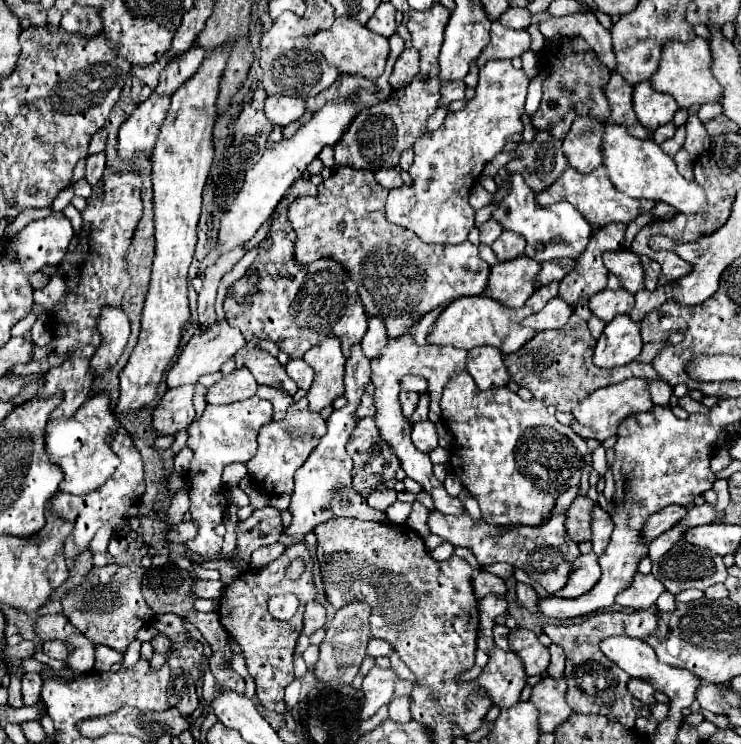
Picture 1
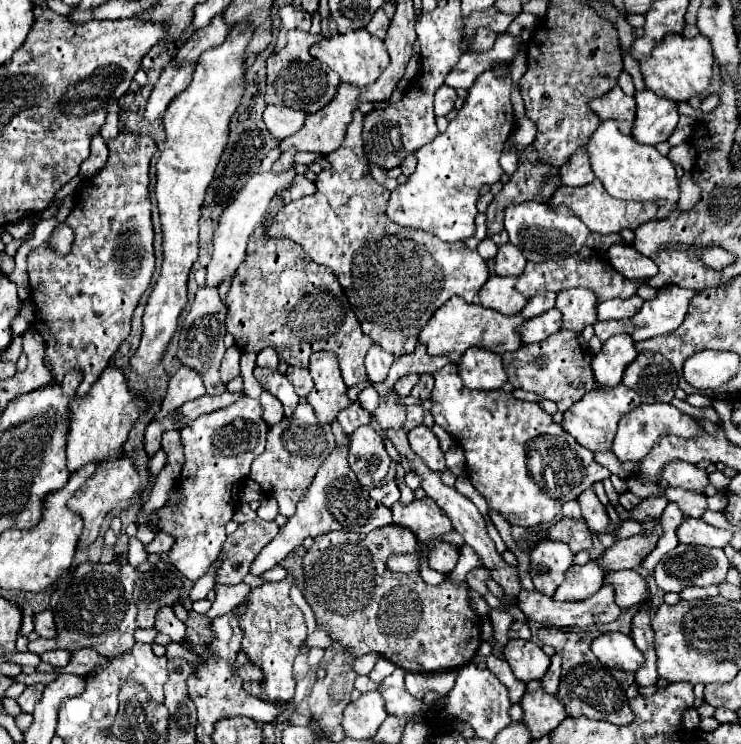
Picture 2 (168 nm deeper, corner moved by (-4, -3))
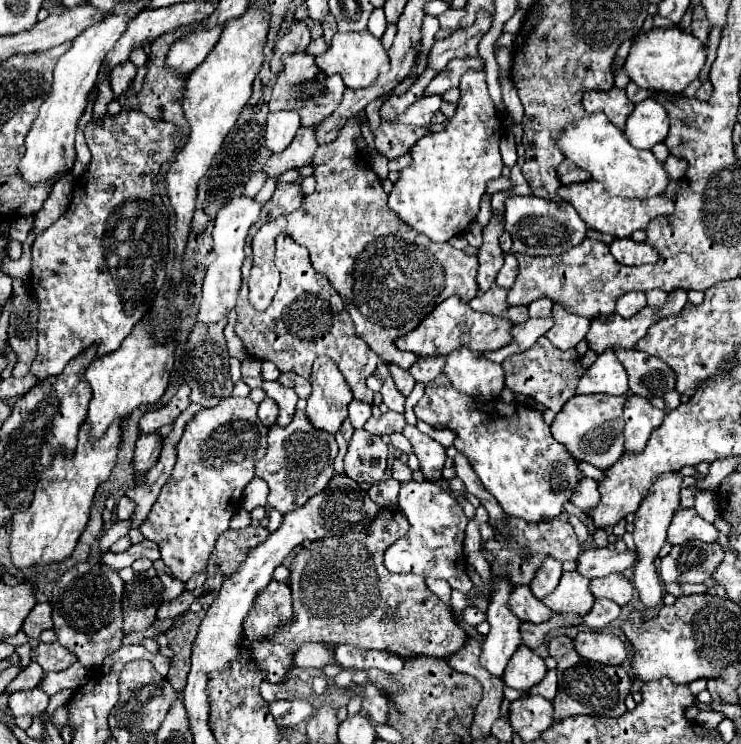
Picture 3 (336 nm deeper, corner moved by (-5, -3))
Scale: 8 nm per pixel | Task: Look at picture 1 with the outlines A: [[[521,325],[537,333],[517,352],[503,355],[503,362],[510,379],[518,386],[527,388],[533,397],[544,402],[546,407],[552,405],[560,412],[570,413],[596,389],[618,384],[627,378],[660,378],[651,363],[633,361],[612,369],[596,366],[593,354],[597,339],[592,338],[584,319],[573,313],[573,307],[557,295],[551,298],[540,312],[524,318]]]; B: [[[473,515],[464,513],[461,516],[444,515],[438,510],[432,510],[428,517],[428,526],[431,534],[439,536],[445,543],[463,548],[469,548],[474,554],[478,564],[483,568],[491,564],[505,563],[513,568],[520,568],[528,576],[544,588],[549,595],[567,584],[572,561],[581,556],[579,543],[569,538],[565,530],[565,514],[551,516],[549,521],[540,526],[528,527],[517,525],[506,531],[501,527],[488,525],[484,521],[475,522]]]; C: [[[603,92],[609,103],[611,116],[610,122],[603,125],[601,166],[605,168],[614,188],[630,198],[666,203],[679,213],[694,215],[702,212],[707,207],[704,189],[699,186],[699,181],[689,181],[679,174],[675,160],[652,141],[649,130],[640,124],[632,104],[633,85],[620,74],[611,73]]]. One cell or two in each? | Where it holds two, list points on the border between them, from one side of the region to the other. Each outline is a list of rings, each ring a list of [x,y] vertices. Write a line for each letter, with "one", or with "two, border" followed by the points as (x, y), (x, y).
A: two, border (573, 313), (558, 329), (543, 329), (537, 333)
B: one
C: two, border (610, 122), (623, 125), (635, 137), (650, 137)

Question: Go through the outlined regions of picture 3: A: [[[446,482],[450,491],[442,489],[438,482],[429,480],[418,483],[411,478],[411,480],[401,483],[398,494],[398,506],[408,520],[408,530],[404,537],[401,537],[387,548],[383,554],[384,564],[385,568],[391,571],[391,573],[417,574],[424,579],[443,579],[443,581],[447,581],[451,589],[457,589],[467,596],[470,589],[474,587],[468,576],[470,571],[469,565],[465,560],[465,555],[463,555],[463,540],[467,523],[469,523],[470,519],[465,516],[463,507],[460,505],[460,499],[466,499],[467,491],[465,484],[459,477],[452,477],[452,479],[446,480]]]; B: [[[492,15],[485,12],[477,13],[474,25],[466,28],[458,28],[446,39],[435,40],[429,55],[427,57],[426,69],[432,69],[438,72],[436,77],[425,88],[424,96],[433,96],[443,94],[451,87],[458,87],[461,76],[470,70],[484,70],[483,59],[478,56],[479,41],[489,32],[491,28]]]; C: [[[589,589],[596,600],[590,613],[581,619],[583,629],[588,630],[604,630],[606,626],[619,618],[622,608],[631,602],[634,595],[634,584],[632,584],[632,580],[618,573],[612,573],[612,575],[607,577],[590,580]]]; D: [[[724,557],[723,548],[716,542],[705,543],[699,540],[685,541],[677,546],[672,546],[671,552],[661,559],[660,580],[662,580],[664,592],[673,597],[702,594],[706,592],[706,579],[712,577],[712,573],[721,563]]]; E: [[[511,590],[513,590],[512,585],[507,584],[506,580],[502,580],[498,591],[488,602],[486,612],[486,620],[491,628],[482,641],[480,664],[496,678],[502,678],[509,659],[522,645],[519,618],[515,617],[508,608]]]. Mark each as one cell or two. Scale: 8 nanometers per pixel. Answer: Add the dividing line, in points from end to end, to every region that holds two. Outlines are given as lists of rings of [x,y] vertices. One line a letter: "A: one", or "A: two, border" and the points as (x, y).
A: one
B: two, border (478, 56), (453, 58), (443, 70), (438, 72)
C: two, border (596, 599), (605, 597), (614, 600), (622, 607)
D: two, border (702, 584), (673, 581), (663, 585)
E: one

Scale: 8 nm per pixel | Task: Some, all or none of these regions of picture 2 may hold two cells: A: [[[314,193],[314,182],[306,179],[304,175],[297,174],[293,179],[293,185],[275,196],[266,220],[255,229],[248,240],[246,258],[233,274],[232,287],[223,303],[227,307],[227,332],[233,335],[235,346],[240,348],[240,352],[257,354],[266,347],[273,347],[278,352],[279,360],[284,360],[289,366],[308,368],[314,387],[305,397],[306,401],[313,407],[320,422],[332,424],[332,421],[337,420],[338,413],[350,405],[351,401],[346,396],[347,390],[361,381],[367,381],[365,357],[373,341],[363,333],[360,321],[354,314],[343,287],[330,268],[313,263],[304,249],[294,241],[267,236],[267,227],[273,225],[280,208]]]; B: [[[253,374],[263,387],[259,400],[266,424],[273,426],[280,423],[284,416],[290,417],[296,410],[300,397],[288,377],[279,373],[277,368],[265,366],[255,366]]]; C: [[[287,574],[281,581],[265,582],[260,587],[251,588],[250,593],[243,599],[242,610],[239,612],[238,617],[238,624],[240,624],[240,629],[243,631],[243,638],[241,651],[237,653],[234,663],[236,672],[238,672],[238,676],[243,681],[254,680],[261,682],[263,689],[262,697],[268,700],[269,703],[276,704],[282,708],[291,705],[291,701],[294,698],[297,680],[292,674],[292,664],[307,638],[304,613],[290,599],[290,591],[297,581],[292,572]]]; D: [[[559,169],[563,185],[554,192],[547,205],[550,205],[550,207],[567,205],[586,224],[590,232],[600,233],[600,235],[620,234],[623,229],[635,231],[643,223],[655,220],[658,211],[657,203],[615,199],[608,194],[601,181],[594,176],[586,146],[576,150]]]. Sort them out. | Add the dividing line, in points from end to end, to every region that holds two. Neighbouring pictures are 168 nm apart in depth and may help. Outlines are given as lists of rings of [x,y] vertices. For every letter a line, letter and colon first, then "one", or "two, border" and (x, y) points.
A: two, border (308, 367), (309, 357), (316, 350), (329, 350), (335, 355), (341, 377), (349, 387)
B: two, border (263, 390), (268, 390), (280, 402), (285, 415)
C: two, border (241, 650), (260, 670), (262, 674), (261, 682)
D: two, border (594, 179), (579, 186), (563, 184)

